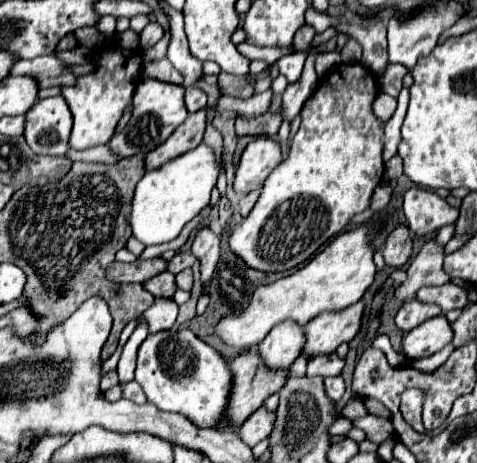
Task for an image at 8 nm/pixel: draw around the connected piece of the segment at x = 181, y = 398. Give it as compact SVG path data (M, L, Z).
M161 330L149 334L137 352L135 380L141 384L147 402L159 410L183 414L201 428L215 426L223 416L231 388L231 372L223 358L191 330Z

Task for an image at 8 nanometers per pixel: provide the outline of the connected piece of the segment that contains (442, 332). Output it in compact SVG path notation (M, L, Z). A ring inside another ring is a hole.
M441 314L419 324L403 338L403 354L411 360L425 358L435 354L443 346L451 344L451 340L453 340L453 328L449 320Z

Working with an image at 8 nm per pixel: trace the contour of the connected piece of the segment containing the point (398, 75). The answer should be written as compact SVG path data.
M391 64L385 72L376 74L377 83L380 83L382 92L397 98L403 88L403 76L405 74L407 74L407 66Z

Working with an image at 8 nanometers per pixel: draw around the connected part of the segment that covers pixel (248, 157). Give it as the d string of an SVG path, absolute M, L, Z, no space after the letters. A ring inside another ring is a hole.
M255 138L247 144L243 150L235 178L233 178L233 190L247 194L251 190L259 190L265 182L265 178L271 174L273 168L281 164L281 148L277 140L273 138Z

